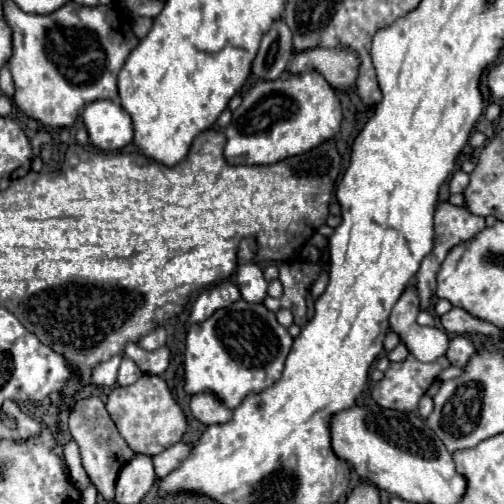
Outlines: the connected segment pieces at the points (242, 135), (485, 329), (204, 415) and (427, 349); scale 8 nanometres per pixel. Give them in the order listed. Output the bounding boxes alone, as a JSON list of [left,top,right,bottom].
[[224,72,342,164],[440,308,502,338],[190,394,232,424],[390,286,450,362]]

